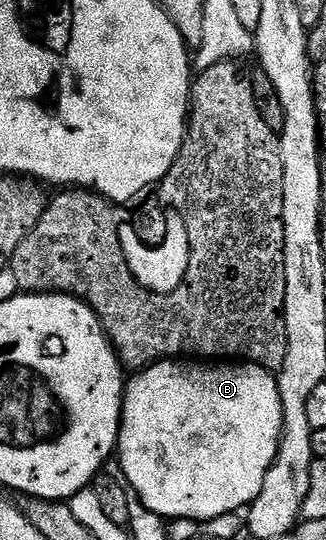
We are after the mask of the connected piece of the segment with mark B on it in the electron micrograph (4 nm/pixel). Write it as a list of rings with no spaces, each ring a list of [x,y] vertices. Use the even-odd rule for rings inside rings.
[[[167,360],[139,370],[131,378],[134,379],[131,382],[129,379],[125,383],[122,395],[122,427],[118,433],[116,451],[116,458],[122,461],[122,474],[126,477],[122,478],[125,485],[136,488],[142,503],[167,520],[190,519],[205,524],[226,513],[238,512],[249,507],[250,503],[256,500],[256,496],[260,496],[260,488],[264,488],[264,476],[268,476],[272,464],[278,459],[278,441],[282,438],[284,412],[280,404],[277,377],[263,366],[243,364],[238,360],[214,360],[209,364],[203,364],[198,360]]]

